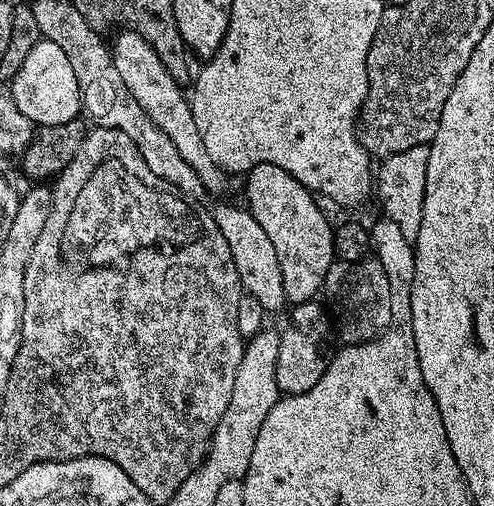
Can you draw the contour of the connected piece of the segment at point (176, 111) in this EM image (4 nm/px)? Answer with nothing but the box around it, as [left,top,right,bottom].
[112,28,227,194]

